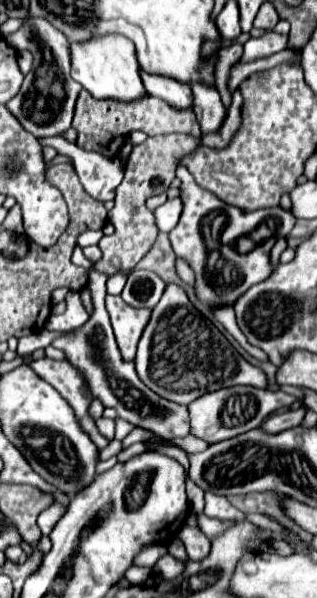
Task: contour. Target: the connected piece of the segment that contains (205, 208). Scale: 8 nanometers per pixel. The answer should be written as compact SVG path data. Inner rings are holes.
M185 166L177 168L177 178L181 180L179 198L183 202L183 212L179 224L169 232L171 248L193 268L193 288L201 298L209 296L211 312L221 306L233 306L233 302L237 302L237 298L243 296L253 284L259 284L271 276L271 246L277 242L277 238L289 236L297 218L281 206L253 212L243 212L235 206L229 206L223 200L215 198L215 194L211 194L209 190L197 186ZM239 238L245 238L245 244L237 244Z

